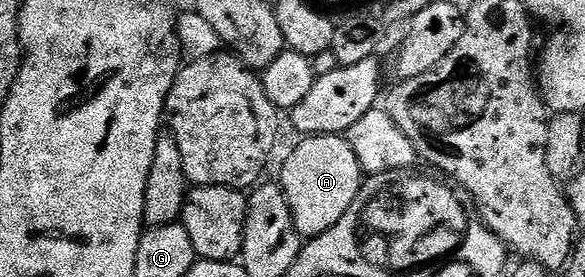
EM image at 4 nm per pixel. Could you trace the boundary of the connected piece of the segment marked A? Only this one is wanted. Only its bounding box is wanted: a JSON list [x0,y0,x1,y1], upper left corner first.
[278,135,362,237]

